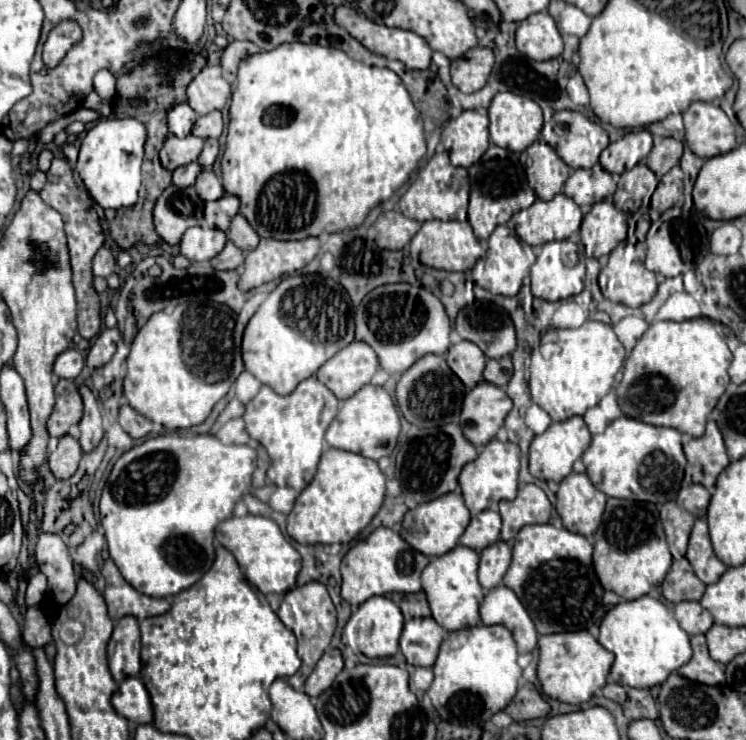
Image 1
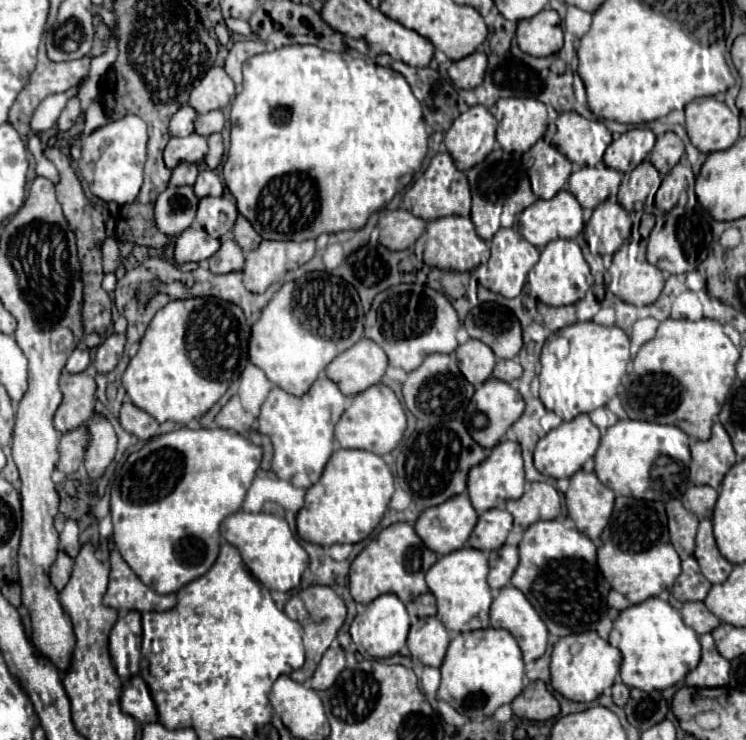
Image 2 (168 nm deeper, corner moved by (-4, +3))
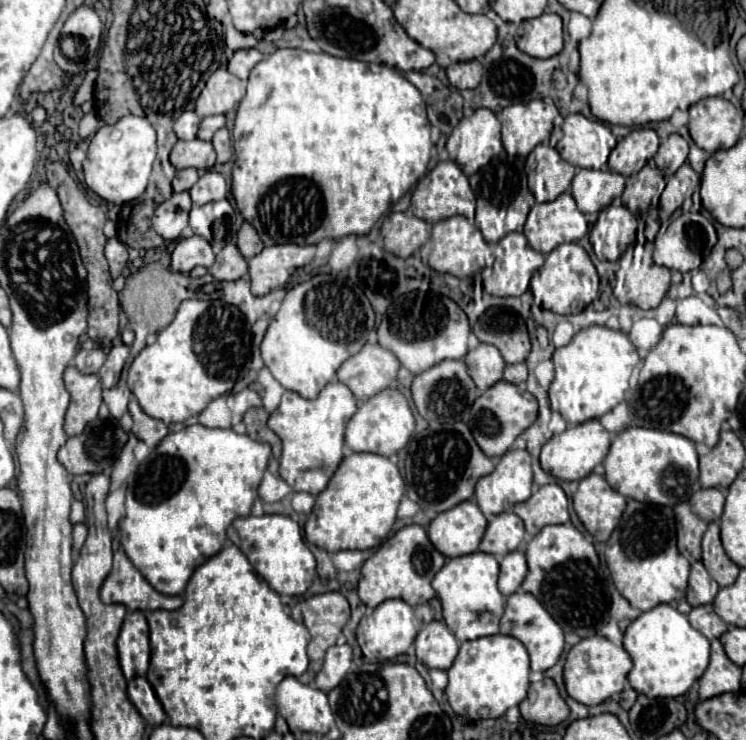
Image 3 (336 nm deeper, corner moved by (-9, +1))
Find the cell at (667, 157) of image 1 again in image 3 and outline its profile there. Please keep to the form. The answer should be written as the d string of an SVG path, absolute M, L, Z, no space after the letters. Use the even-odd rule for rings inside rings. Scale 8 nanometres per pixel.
M673 133L671 137L667 137L667 139L659 145L659 151L657 151L657 155L655 155L653 159L655 159L657 169L659 169L665 177L669 177L669 175L673 175L673 173L685 163L687 153L689 153L687 141L685 141L681 135Z

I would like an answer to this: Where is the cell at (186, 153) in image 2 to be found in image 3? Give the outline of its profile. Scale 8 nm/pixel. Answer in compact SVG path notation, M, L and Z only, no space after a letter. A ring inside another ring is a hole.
M191 139L191 141L177 141L171 151L171 163L177 169L211 169L215 165L215 151L209 141Z

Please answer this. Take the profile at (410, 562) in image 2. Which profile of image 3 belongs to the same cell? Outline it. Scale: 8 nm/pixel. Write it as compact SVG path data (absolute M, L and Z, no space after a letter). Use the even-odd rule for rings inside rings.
M407 525L389 537L373 557L369 557L361 569L359 597L367 607L377 607L387 599L403 599L411 607L427 603L435 597L431 581L443 567L445 557L431 545L427 531L419 525Z

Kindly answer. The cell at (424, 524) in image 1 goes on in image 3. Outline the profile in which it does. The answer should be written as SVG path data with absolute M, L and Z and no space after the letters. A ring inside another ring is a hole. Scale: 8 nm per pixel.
M475 501L459 503L457 507L439 513L429 525L431 543L445 555L469 555L477 551L483 533L487 527L487 519L481 513Z

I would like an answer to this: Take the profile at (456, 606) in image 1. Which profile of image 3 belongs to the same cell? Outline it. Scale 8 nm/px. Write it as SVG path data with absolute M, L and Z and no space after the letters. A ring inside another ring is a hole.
M469 553L449 559L435 575L432 587L443 605L443 619L459 641L479 639L499 633L499 619L505 609L505 597L497 589L499 561L489 553Z

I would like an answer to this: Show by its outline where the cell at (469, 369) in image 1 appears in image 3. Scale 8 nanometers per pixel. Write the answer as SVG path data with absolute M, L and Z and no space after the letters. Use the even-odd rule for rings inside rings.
M481 343L477 349L471 349L465 357L465 363L467 363L471 379L481 391L487 391L493 383L501 381L503 377L505 361L501 353L497 351L497 347L493 345Z

